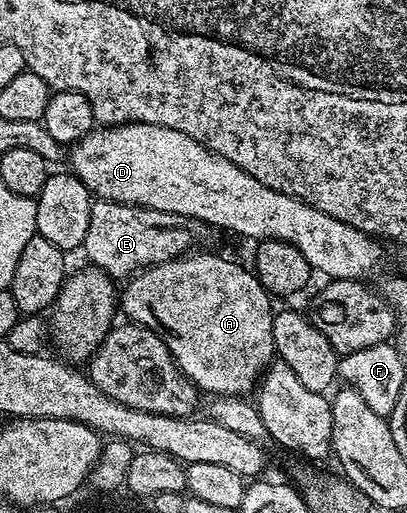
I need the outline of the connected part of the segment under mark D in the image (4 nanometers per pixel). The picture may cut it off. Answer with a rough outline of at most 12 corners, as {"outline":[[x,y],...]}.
{"outline":[[94,128],[71,173],[97,199],[294,244],[368,280],[373,235],[174,128]]}

